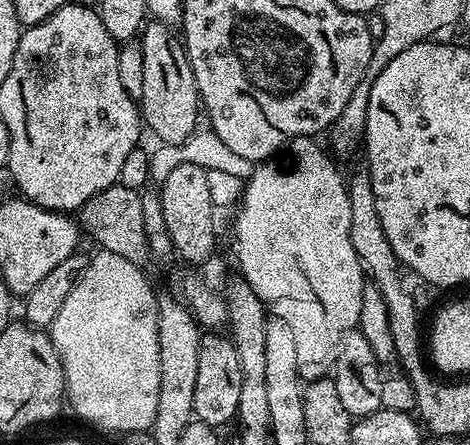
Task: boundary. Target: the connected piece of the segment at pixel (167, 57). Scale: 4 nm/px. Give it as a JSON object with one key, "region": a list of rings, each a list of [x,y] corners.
{"region":[[[151,20],[140,34],[140,44],[144,55],[144,95],[140,98],[140,112],[145,128],[149,132],[151,129],[161,144],[182,144],[200,125],[200,98],[183,38],[164,22]]]}

